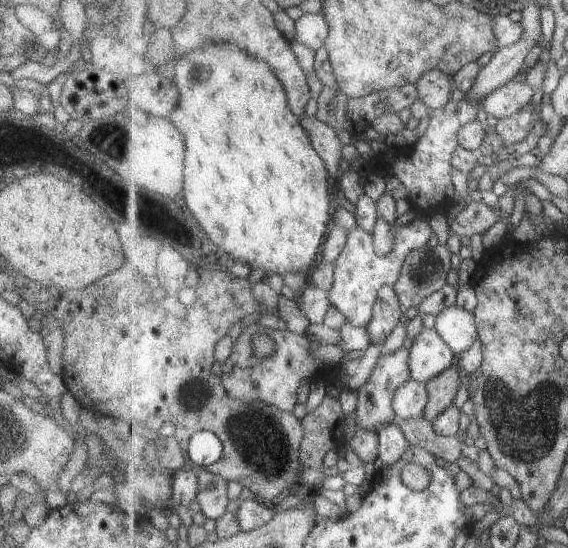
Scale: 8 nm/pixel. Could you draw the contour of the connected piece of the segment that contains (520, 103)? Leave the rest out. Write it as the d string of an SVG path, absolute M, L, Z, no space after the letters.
M517 78L492 93L484 102L484 110L498 119L512 116L532 102L536 91L524 78Z

